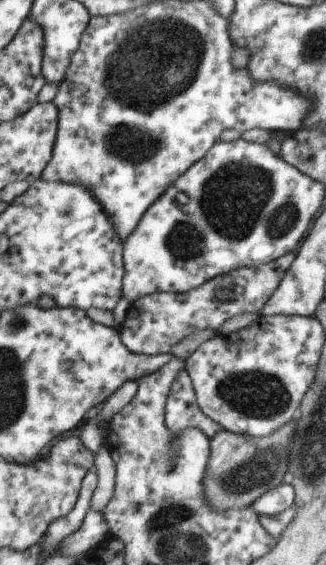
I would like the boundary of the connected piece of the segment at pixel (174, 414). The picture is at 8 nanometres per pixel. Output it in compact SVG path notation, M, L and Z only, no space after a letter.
M185 369L178 372L165 401L165 424L175 434L188 426L201 429L209 439L216 435L218 430L222 430L219 423L210 419L198 407L191 377Z

